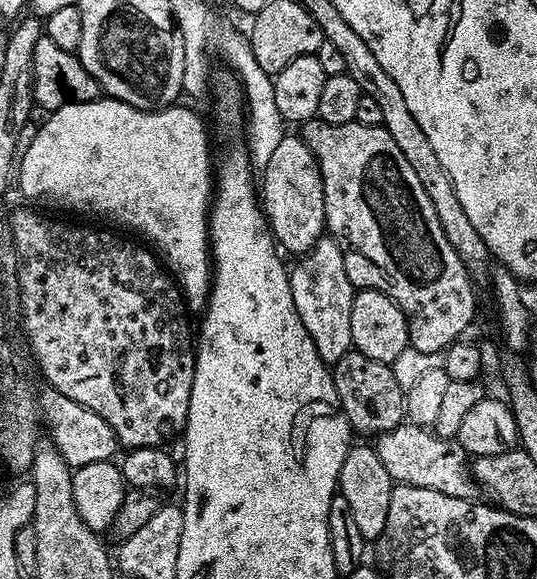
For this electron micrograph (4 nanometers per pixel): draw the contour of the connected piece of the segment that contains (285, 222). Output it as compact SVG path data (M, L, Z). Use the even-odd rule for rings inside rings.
M284 135L282 142L278 142L274 154L270 154L270 162L262 166L262 172L262 207L264 215L268 217L272 237L285 253L309 252L326 232L322 174L318 170L318 162L310 146L306 146L306 142L299 135Z

